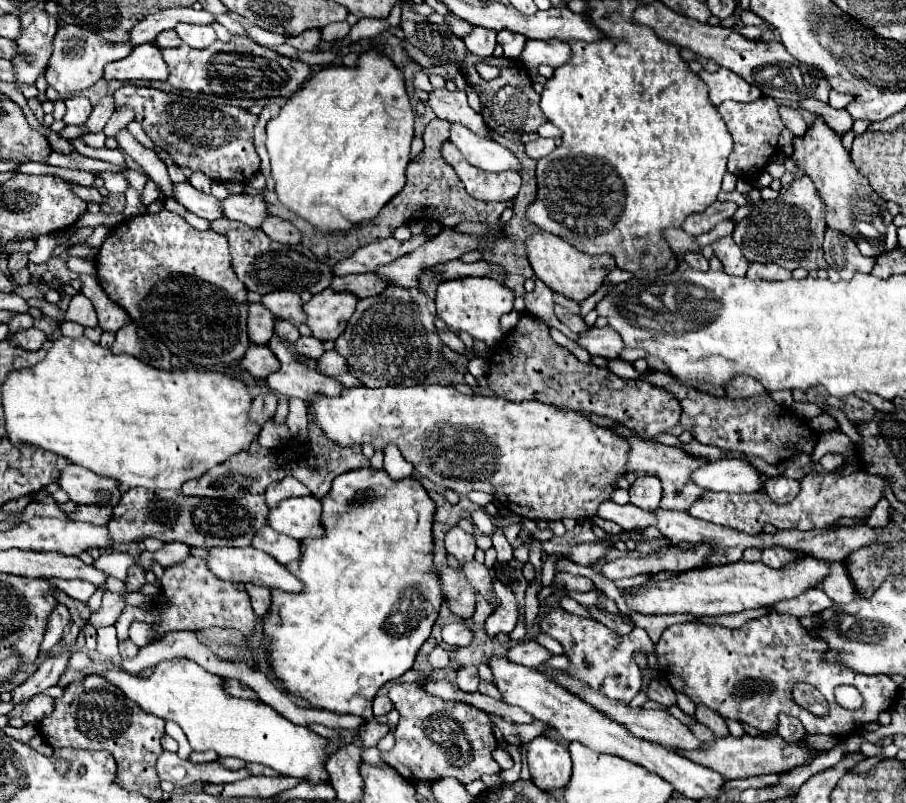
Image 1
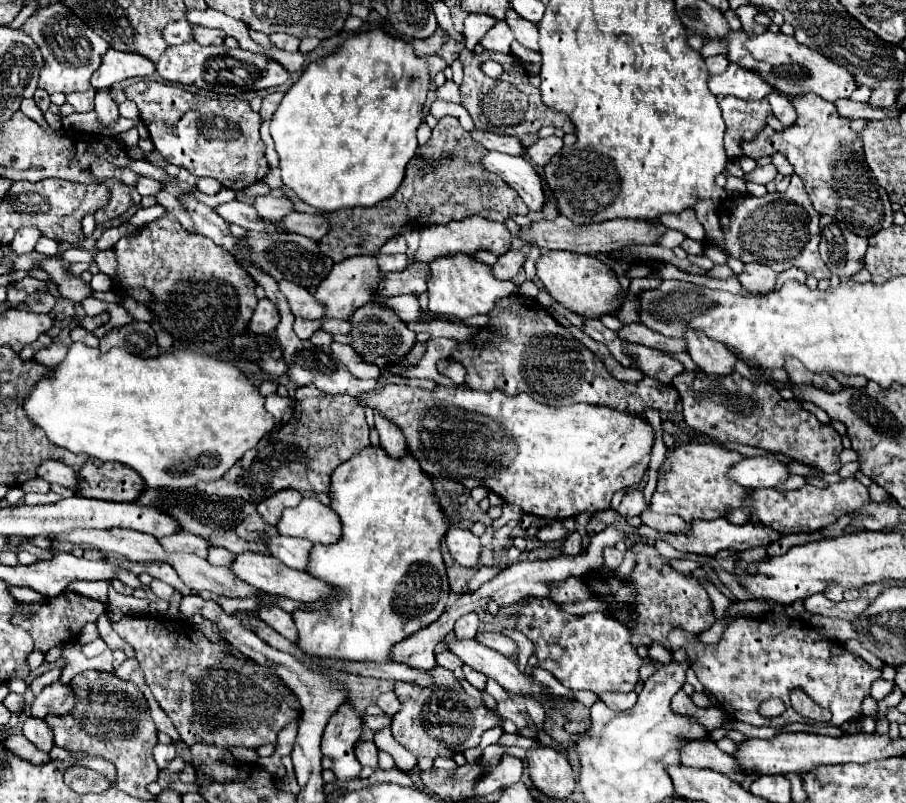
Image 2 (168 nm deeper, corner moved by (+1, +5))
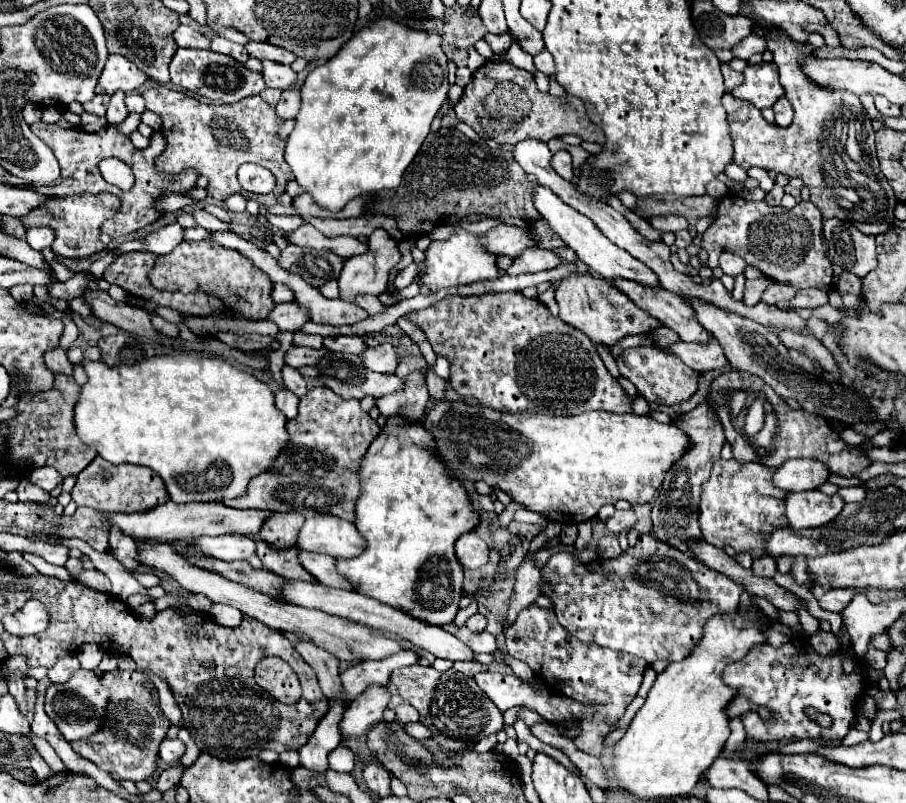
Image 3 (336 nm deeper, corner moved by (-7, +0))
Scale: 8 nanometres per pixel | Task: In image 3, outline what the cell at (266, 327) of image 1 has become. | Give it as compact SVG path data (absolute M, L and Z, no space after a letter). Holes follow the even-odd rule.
M285 302L277 304L267 320L275 322L279 326L279 332L297 332L309 318L303 314L303 308L299 308L297 302Z

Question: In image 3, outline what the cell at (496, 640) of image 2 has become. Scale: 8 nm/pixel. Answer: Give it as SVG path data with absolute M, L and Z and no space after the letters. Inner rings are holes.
M447 624L447 626L443 626L447 632L453 632L453 634L457 634L457 638L459 640L463 640L463 642L467 642L467 646L471 646L471 650L475 650L475 652L489 652L489 654L493 654L495 650L497 650L497 646L495 646L495 636L493 634L489 634L489 632L469 632L465 626L461 628L461 630L457 630L453 624Z

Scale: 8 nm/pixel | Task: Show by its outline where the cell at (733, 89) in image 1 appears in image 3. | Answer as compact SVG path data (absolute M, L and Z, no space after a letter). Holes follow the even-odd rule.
M761 62L747 66L743 70L743 84L731 90L735 98L743 98L757 108L771 108L781 96L785 96L783 86L779 84L779 74L773 62Z

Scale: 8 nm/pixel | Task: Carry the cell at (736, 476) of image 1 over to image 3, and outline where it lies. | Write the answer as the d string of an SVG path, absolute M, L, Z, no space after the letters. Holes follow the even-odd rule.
M787 460L779 468L775 468L771 482L773 486L779 486L787 492L801 492L801 490L813 490L819 484L827 482L827 476L831 472L823 462L819 460Z

